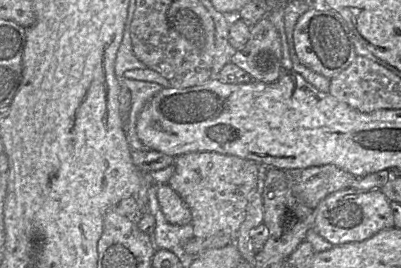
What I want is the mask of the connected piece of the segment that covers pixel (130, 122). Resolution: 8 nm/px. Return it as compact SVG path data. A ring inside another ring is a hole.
M127 78L119 79L119 83L119 110L128 144L132 150L151 150L146 149L137 136L137 115L163 87L156 83Z

